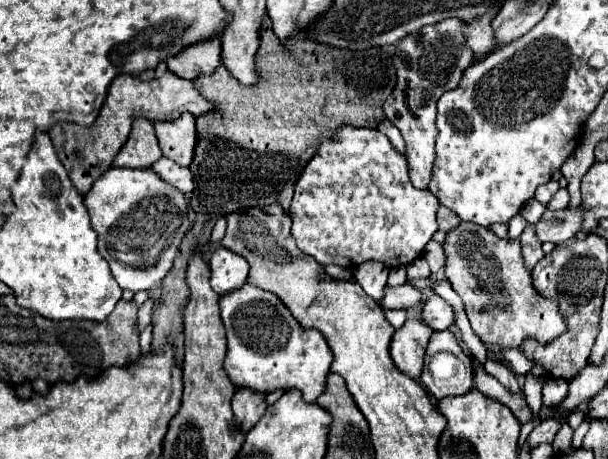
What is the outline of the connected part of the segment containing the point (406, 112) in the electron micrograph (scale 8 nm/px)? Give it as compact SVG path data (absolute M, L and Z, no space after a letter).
M457 17L445 19L435 25L427 25L403 37L393 55L397 83L391 95L385 99L383 111L385 117L401 131L405 139L409 177L417 189L427 189L431 179L431 167L435 159L435 135L437 135L435 105L447 89L455 89L459 85L465 69L473 63L473 51L467 47L465 29L467 23Z

